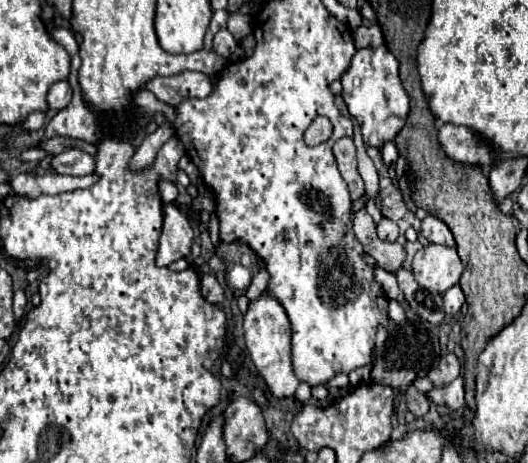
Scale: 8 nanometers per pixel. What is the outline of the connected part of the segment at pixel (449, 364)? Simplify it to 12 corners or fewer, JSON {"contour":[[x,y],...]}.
{"contour":[[453,353],[429,373],[435,387],[459,377],[459,359]]}

